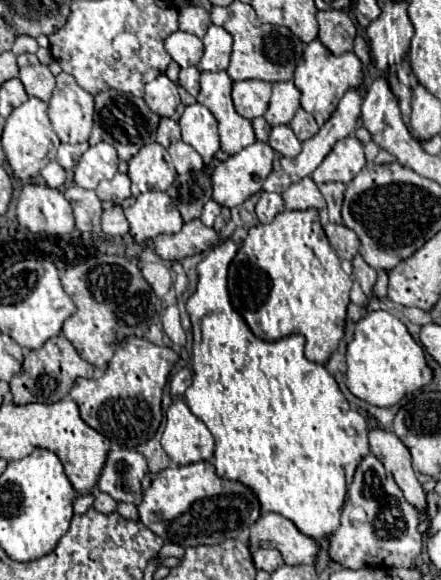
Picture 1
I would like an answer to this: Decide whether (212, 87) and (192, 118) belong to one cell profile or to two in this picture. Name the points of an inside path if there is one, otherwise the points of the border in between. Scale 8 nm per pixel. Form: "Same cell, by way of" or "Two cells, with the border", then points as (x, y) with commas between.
Two cells, with the border (195, 101), (204, 104), (216, 117), (221, 149)

